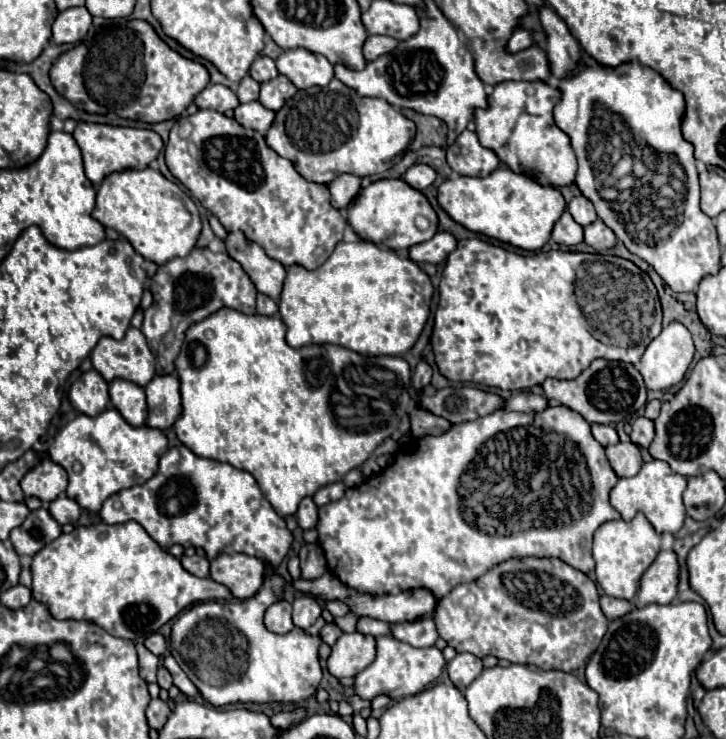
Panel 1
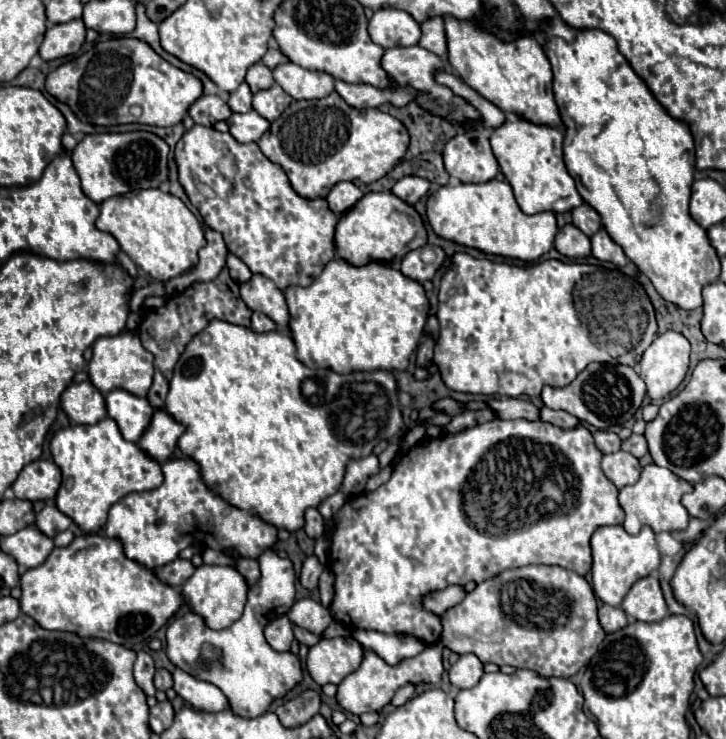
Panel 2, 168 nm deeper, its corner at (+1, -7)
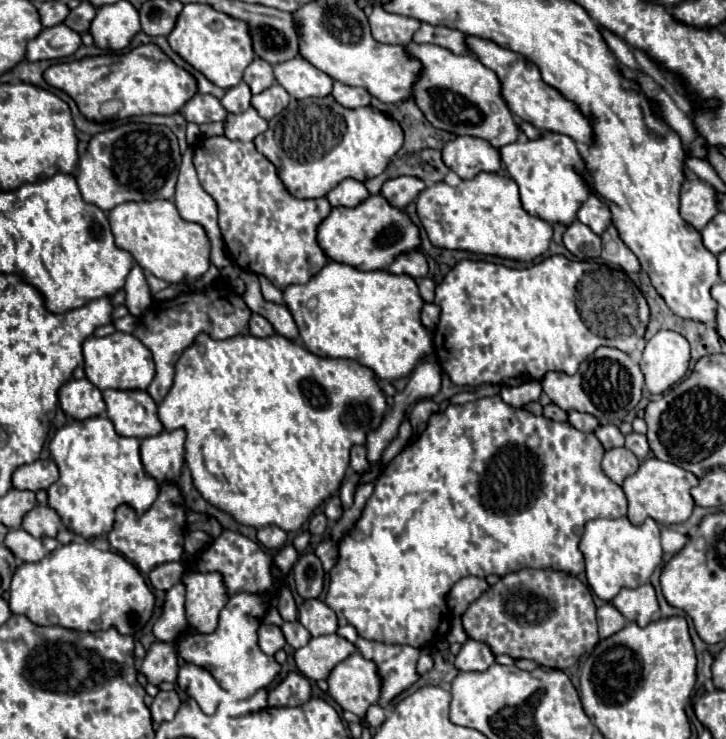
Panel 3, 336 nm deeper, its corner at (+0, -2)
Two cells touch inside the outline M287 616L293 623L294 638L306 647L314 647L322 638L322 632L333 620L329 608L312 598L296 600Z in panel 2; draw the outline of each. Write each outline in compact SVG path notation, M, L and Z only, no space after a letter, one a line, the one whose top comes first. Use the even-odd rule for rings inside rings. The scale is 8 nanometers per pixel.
M312 598L296 600L288 610L287 616L293 626L306 629L318 636L322 636L322 632L333 620L329 608Z
M293 626L293 632L294 638L300 642L300 644L306 645L308 648L314 647L314 645L323 639L322 636L310 633L310 631L306 631L306 629L299 628L298 626Z

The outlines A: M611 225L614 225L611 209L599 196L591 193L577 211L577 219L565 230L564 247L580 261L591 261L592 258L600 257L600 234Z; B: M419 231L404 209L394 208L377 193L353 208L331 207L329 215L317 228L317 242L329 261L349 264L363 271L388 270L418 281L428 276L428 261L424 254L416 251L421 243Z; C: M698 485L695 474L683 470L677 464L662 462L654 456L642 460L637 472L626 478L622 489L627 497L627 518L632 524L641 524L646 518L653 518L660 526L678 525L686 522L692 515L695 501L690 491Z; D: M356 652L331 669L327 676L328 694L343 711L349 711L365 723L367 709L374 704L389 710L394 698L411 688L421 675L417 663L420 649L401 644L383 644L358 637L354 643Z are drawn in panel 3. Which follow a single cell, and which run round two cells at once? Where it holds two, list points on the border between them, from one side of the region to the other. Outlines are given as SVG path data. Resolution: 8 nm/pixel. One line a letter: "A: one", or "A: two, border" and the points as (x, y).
A: two, border (577, 219), (588, 226), (599, 235)
B: two, border (415, 251), (412, 250), (400, 254), (388, 266), (388, 269)
C: one
D: two, border (356, 651), (369, 659), (376, 668), (381, 681), (376, 703)

